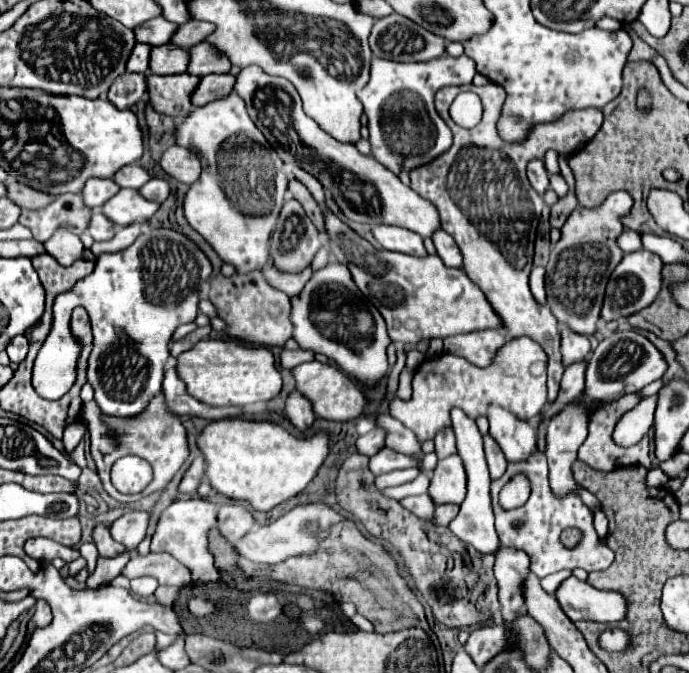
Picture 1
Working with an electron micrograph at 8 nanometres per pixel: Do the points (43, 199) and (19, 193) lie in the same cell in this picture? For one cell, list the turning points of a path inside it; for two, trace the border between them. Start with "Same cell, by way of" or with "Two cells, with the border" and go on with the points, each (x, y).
Same cell, by way of (30, 197)

